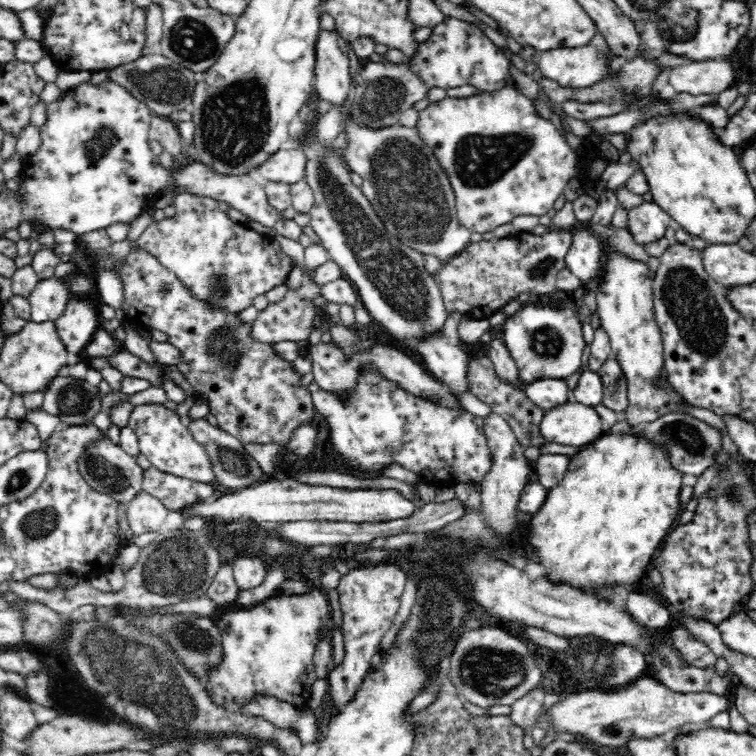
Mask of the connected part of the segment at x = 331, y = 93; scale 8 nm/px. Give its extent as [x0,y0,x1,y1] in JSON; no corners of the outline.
[314,30,352,106]

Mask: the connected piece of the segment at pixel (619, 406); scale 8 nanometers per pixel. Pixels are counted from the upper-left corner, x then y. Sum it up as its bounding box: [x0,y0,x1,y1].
[598,357,629,412]

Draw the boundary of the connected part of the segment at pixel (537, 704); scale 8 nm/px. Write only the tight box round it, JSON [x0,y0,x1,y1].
[510,688,545,733]

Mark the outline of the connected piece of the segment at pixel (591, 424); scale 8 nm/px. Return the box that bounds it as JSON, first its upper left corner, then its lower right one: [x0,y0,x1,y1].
[538,401,605,448]

